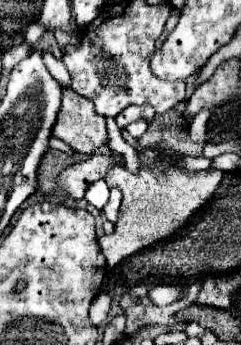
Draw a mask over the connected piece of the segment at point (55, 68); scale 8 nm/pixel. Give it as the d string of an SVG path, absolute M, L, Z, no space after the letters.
M41 51L43 53L43 61L45 61L45 65L47 65L47 69L53 73L53 77L57 79L57 83L61 85L61 87L69 87L69 73L67 73L67 67L65 67L65 63L63 61L59 61L59 59L55 59L49 51Z

